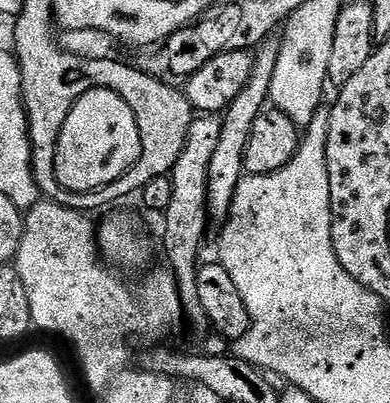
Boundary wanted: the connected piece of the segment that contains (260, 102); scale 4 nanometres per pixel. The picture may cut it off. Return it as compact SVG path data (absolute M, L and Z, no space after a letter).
M277 37L265 39L253 55L253 68L243 93L231 101L231 105L221 115L221 132L219 145L211 156L211 167L207 169L207 213L210 220L217 225L224 224L231 213L231 205L235 197L235 189L245 174L245 150L251 137L251 129L255 126L255 117L259 117L263 108L269 103L271 89L271 73L275 73L275 64L279 62L281 40Z

